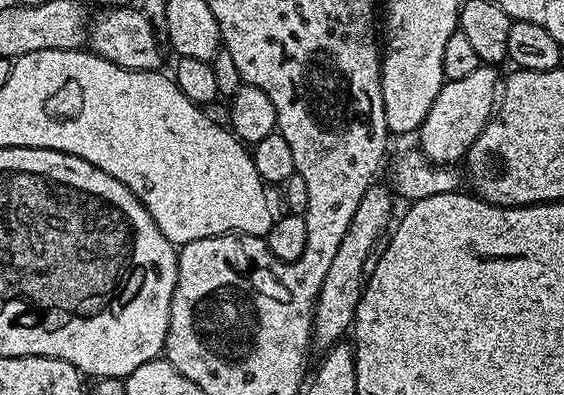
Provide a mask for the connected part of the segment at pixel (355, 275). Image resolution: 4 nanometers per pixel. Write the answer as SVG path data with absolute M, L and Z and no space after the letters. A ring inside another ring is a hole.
M379 182L372 183L371 188L365 190L365 198L361 198L361 203L357 205L357 214L353 214L353 222L349 222L349 230L345 230L345 238L341 238L341 246L337 246L333 266L329 266L329 274L325 274L325 282L321 282L321 290L315 303L313 340L318 347L320 344L320 349L334 348L346 337L343 336L346 332L348 335L352 331L355 311L363 293L365 273L376 251L375 243L378 242L379 235L383 231L386 233L392 223L391 198L393 199L393 192L390 187L382 188ZM371 251L373 251L372 256ZM367 259L369 259L368 264Z

